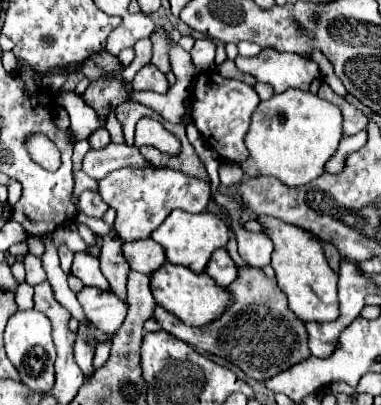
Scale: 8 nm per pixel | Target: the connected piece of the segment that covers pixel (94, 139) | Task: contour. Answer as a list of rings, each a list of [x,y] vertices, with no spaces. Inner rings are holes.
[[[98,128],[98,130],[94,130],[94,132],[88,136],[88,144],[90,144],[92,148],[102,148],[102,146],[106,146],[108,142],[110,142],[110,134],[108,134],[106,128]]]

